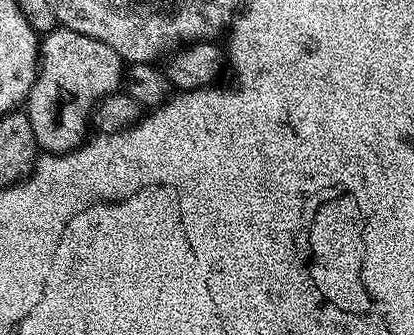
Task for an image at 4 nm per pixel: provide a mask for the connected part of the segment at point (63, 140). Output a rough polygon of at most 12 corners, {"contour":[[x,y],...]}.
{"contour":[[61,27],[40,41],[24,102],[39,150],[71,153],[124,85],[108,43]]}

